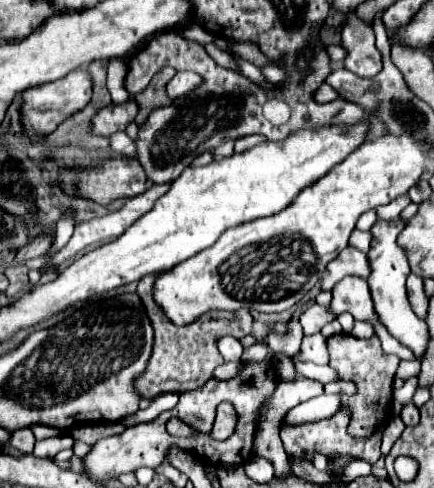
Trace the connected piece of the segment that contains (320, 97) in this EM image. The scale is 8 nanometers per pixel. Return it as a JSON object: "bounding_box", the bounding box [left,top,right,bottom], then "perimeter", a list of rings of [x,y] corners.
{"bounding_box":[314,82,338,104],"perimeter":[[[326,82],[318,86],[318,90],[314,92],[314,100],[318,100],[318,104],[324,104],[324,102],[330,102],[334,100],[338,94],[334,92],[334,88],[330,88]]]}

